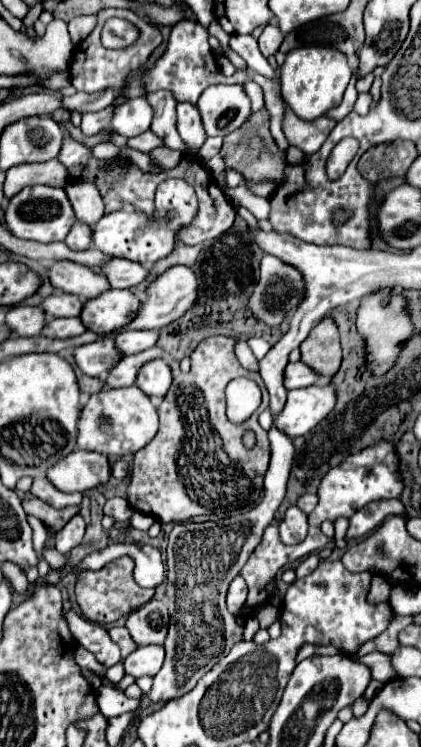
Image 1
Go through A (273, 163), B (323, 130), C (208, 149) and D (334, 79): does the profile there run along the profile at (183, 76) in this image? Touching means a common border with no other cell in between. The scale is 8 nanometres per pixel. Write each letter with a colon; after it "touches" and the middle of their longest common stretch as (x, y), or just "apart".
A: touches (271, 132)
B: touches (281, 123)
C: apart
D: touches (279, 92)

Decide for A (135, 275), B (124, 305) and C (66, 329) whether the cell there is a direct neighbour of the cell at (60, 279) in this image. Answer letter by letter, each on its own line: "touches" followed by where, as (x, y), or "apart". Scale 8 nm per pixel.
A: touches (104, 277)
B: touches (98, 295)
C: apart

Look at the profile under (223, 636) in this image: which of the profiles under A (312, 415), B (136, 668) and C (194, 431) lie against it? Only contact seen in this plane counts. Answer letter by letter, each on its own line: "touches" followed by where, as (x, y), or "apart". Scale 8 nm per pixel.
A: touches (282, 431)
B: touches (162, 661)
C: touches (263, 478)

